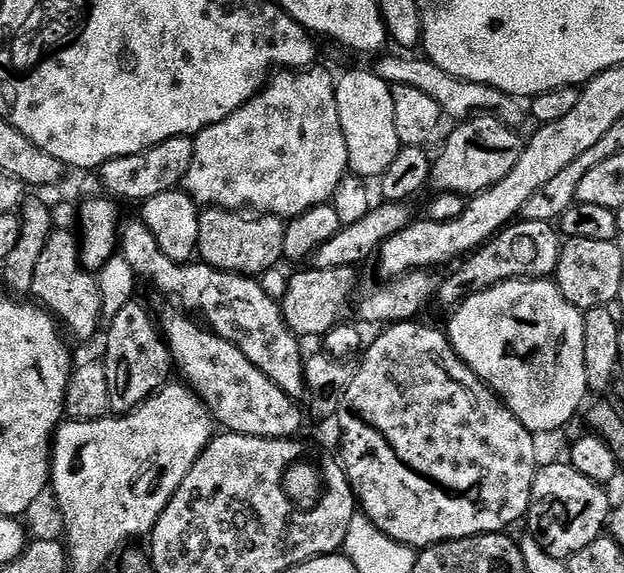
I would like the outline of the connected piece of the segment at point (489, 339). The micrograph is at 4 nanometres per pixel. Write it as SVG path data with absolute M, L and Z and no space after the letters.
M510 280L508 282L500 282L498 286L493 286L490 290L484 290L475 296L466 298L450 314L453 315L449 318L449 326L447 325L447 337L450 344L453 345L453 353L464 362L470 375L476 381L485 383L504 402L506 408L524 426L533 431L534 435L541 436L541 434L551 433L552 430L561 430L576 416L577 409L585 402L585 394L588 395L590 393L590 388L587 384L587 364L583 360L583 320L585 319L585 315L582 311L576 310L571 304L567 304L567 300L563 300L556 281Z

